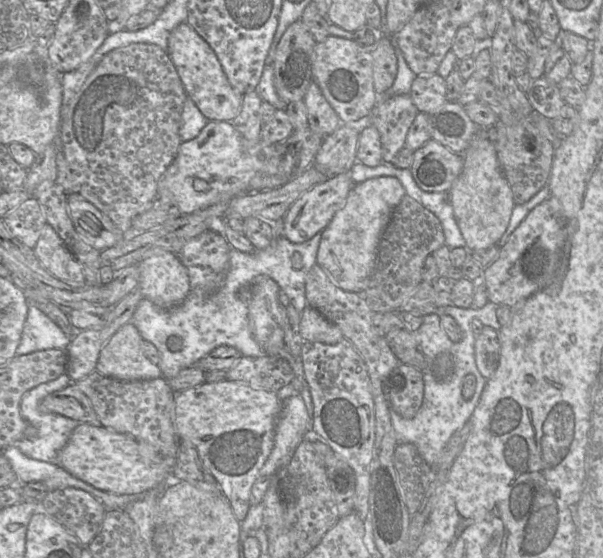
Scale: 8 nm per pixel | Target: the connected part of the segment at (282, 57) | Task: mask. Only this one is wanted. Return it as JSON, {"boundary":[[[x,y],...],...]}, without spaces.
{"boundary":[[[301,19],[288,26],[276,47],[274,85],[286,103],[304,100],[312,79],[316,41]]]}

